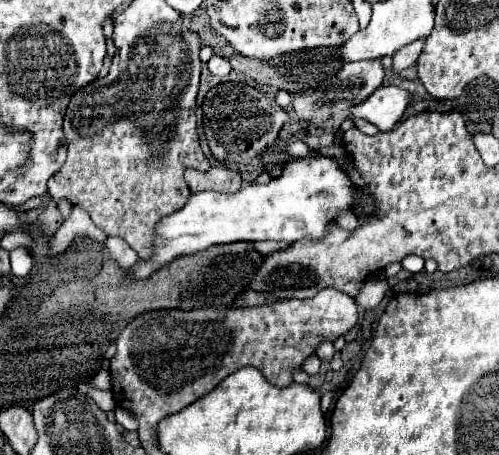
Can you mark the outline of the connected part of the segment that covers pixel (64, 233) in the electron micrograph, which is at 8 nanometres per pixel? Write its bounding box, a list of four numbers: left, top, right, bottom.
[54,204,106,252]

